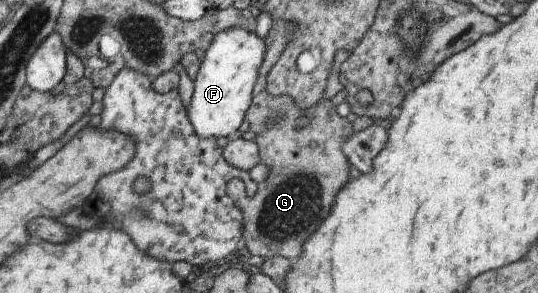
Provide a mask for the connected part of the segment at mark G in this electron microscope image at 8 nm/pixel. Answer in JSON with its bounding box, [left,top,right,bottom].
[235,20,352,261]

